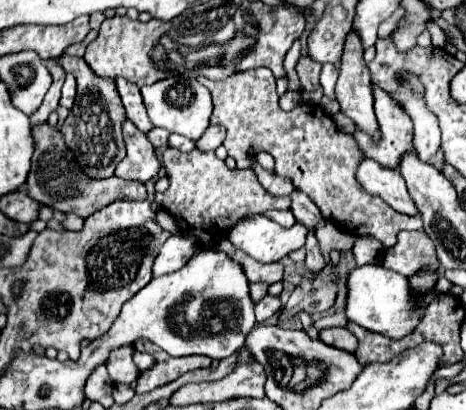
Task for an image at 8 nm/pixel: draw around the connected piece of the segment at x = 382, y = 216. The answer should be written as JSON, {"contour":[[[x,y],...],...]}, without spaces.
{"contour":[[[255,68],[235,72],[225,80],[209,80],[199,76],[213,94],[211,124],[227,130],[223,146],[229,156],[235,158],[237,168],[251,168],[255,156],[265,150],[275,158],[275,174],[287,176],[293,186],[305,192],[321,210],[325,220],[359,232],[359,236],[373,236],[385,248],[395,244],[399,230],[421,230],[421,216],[407,216],[395,212],[389,204],[363,192],[355,180],[355,168],[363,160],[351,134],[343,134],[331,116],[317,104],[299,104],[291,112],[283,112],[279,106],[275,76],[269,68]]]}

